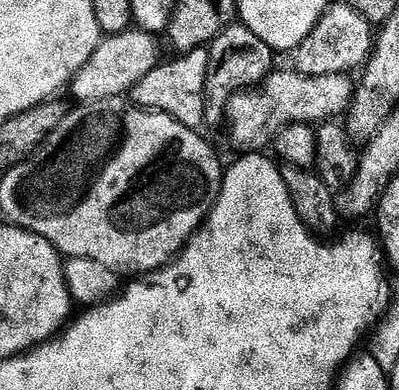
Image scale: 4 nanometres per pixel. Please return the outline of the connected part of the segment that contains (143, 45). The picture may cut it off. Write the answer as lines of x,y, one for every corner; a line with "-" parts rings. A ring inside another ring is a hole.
139,28
127,30
124,34
107,35
98,44
94,56
86,60
86,64
73,76
70,91
77,98
77,103
102,103
109,98
119,98
127,95
142,80
142,76
149,74
161,61
162,56
156,50
157,39

